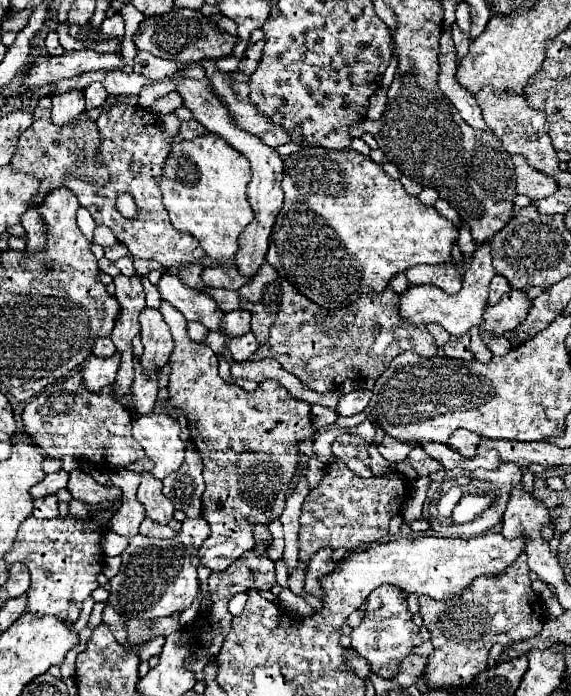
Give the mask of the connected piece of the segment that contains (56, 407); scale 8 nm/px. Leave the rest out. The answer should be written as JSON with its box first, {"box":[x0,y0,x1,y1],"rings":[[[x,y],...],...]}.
{"box":[23,372,145,472],"rings":[[[75,372],[59,384],[51,384],[47,390],[31,398],[23,410],[23,424],[27,434],[51,458],[59,459],[65,455],[83,457],[105,472],[119,470],[131,462],[137,462],[145,454],[131,436],[133,414],[115,398],[113,386],[107,388],[111,390],[89,392],[83,386],[81,372]]]}

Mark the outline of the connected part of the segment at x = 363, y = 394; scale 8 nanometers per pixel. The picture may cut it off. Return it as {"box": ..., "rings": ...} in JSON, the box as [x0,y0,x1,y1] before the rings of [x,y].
{"box":[337,390,371,416],"rings":[[[353,390],[349,394],[343,394],[337,402],[337,414],[339,416],[353,416],[353,414],[359,414],[365,410],[365,406],[369,404],[371,400],[371,390]]]}

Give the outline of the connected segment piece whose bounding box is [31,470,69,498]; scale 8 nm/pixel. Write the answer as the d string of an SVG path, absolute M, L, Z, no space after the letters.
M63 470L61 472L53 472L53 474L45 474L45 478L31 488L31 496L33 498L41 498L41 496L55 494L57 490L61 490L61 488L67 486L67 478L69 476Z

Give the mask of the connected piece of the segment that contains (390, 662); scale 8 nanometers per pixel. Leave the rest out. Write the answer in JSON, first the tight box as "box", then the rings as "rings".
{"box":[351,586,421,678],"rings":[[[377,586],[367,598],[367,610],[357,628],[351,632],[351,646],[371,664],[371,670],[383,678],[391,678],[397,672],[401,656],[411,652],[413,646],[421,644],[419,626],[413,622],[407,608],[407,594],[393,586]]]}

